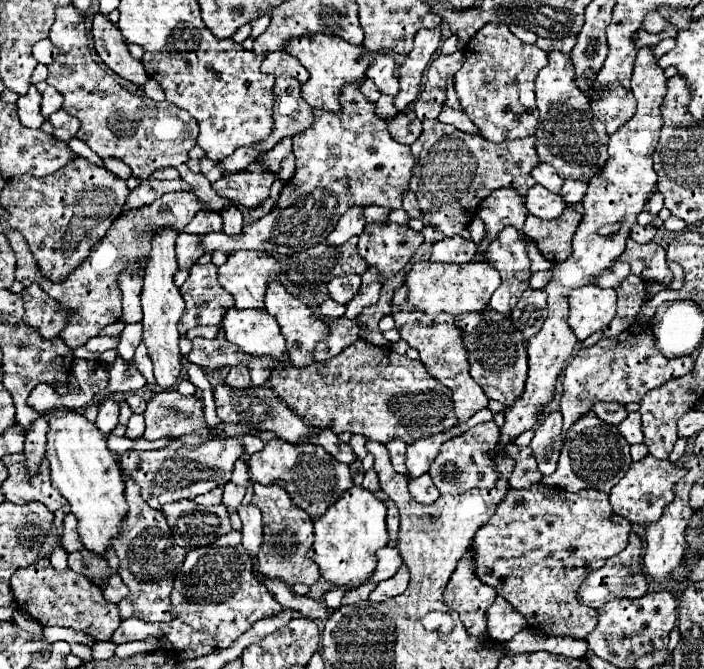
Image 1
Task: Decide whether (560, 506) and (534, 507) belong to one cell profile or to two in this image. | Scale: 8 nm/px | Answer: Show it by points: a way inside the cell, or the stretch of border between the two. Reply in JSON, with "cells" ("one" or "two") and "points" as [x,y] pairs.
{"cells":"one","points":[[547,506]]}

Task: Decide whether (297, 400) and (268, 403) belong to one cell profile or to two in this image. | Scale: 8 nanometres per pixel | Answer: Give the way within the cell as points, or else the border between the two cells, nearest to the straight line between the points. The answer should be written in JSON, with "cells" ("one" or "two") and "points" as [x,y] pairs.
{"cells":"two","points":[[268,384],[276,393],[276,396],[282,402],[285,402],[294,414],[301,416],[302,420],[306,421],[306,424],[311,425]]}

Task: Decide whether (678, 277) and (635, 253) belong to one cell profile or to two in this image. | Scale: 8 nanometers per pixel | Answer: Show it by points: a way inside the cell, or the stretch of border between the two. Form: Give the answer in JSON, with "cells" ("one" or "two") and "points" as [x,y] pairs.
{"cells":"two","points":[[667,261],[668,267],[670,268],[673,274],[673,281],[669,287]]}

